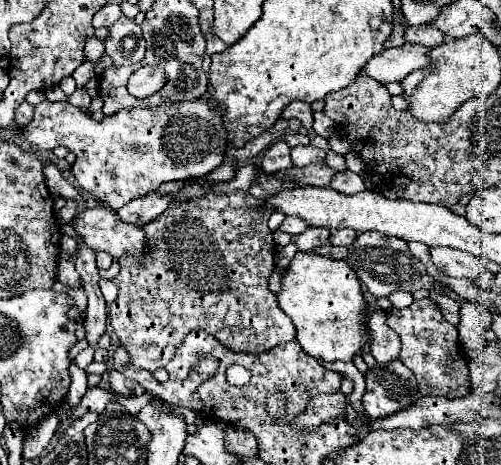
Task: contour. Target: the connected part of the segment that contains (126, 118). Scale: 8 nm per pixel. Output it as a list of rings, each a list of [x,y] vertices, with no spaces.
[[[45,98],[35,106],[33,120],[23,132],[35,148],[69,148],[76,156],[72,173],[79,186],[115,212],[127,202],[155,192],[165,182],[207,176],[221,166],[223,152],[229,146],[221,116],[201,98],[157,108],[121,110],[117,116],[105,116],[101,122],[95,122],[67,100],[51,102]]]

